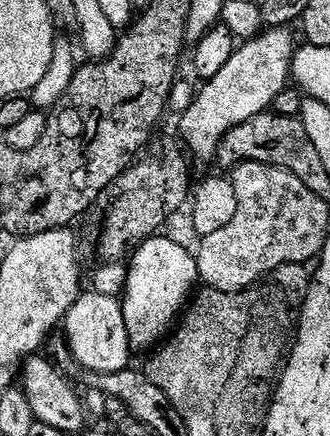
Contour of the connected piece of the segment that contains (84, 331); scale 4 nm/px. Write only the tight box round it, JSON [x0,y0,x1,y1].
[64,292,131,374]

